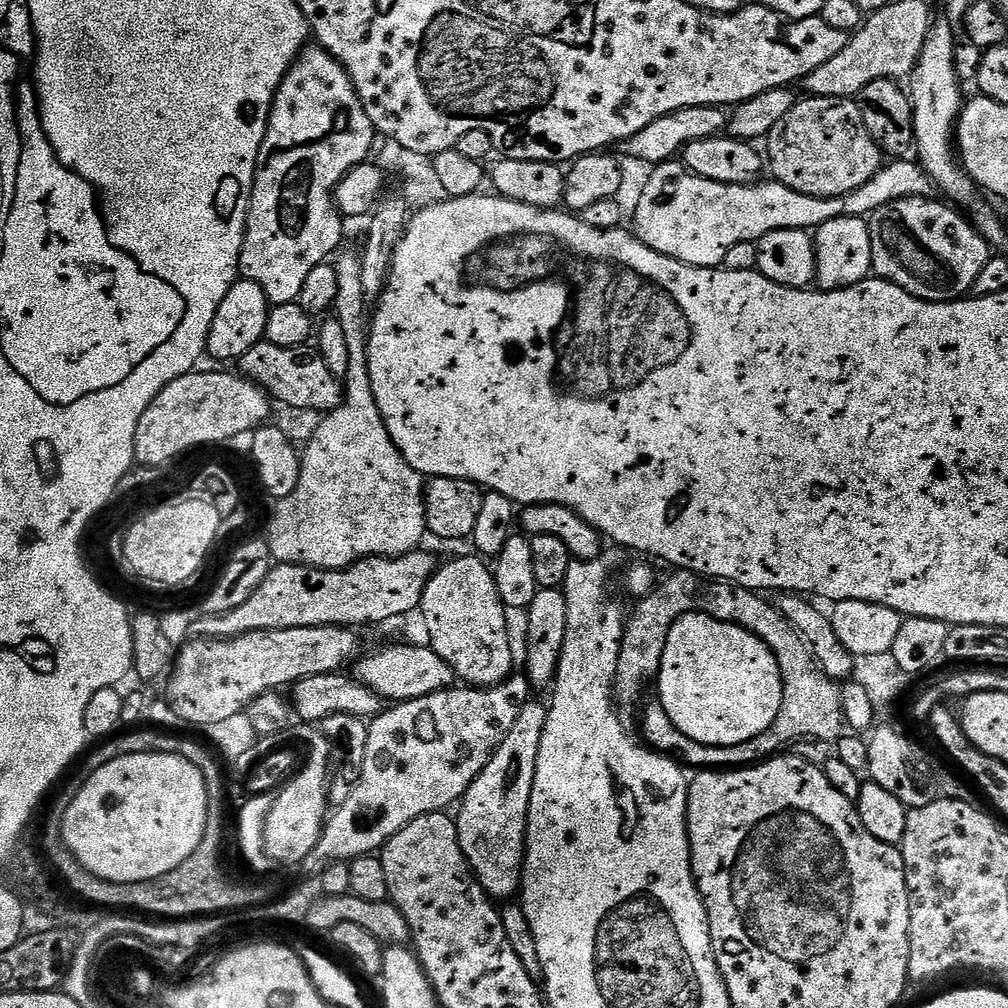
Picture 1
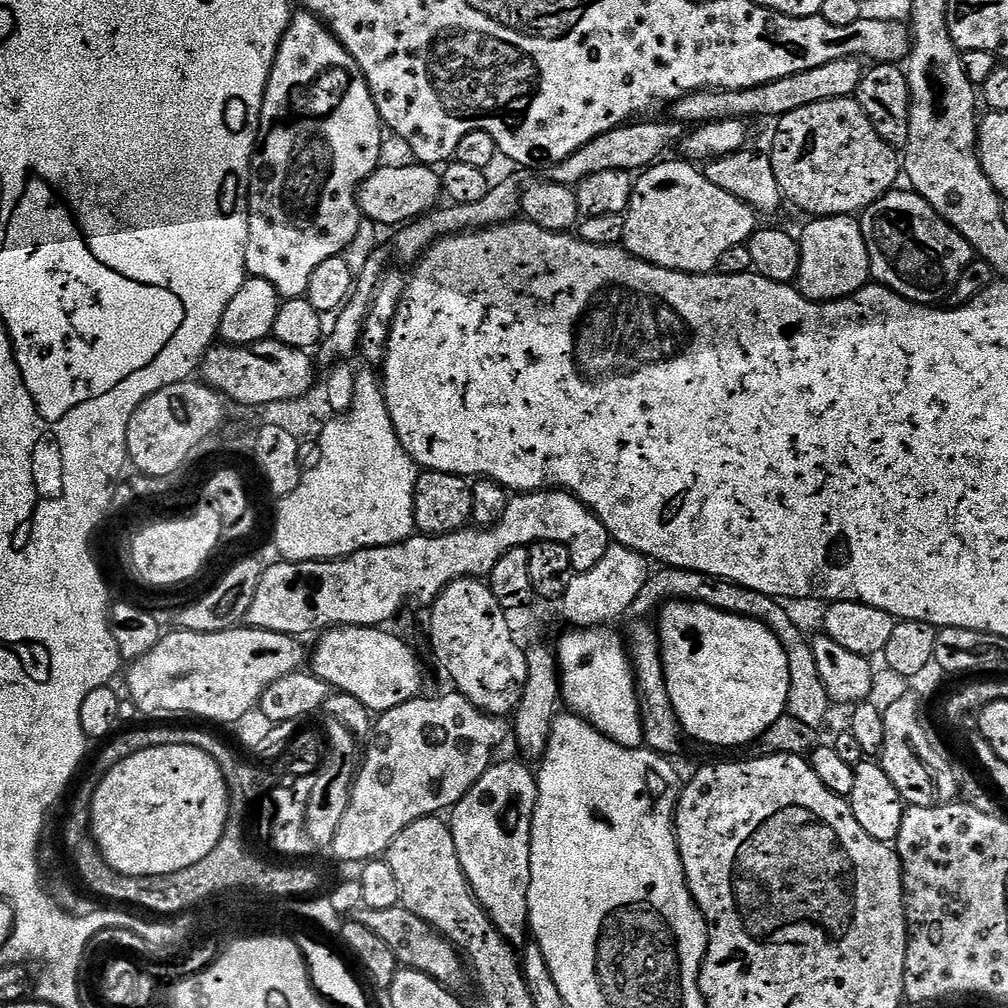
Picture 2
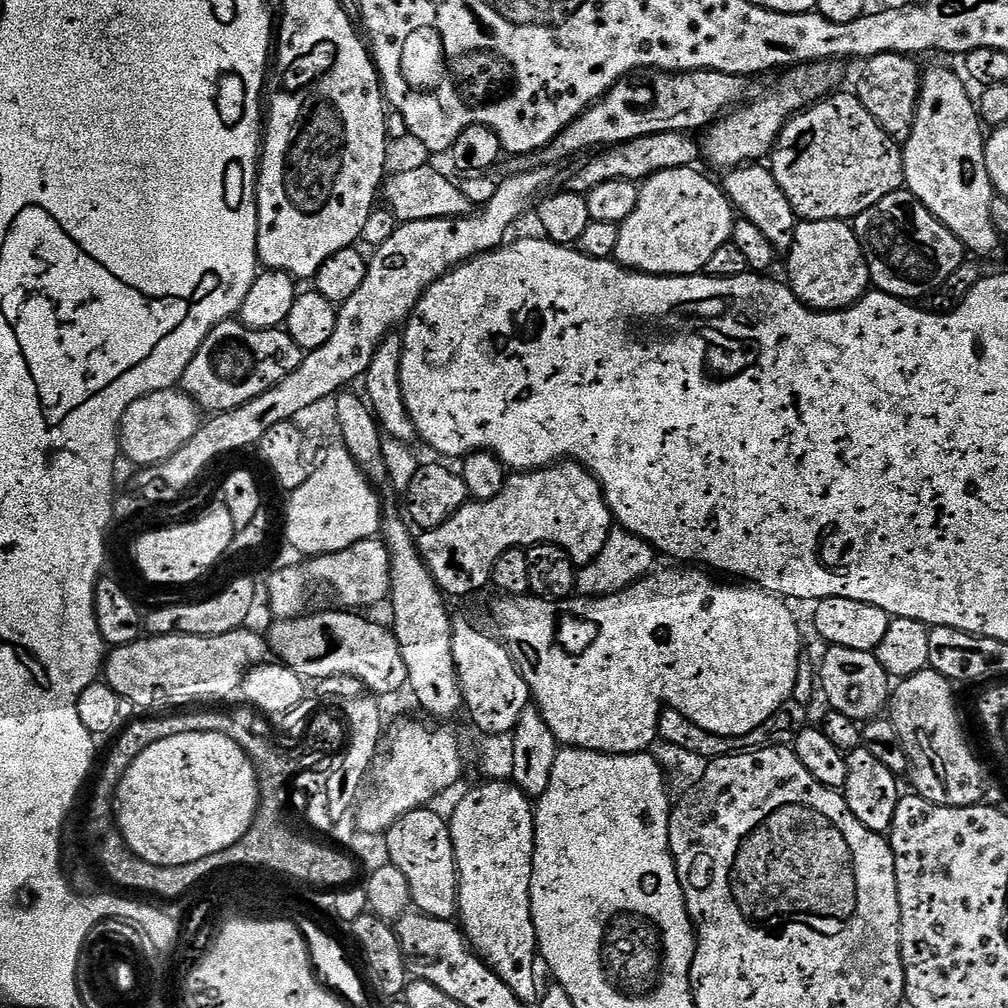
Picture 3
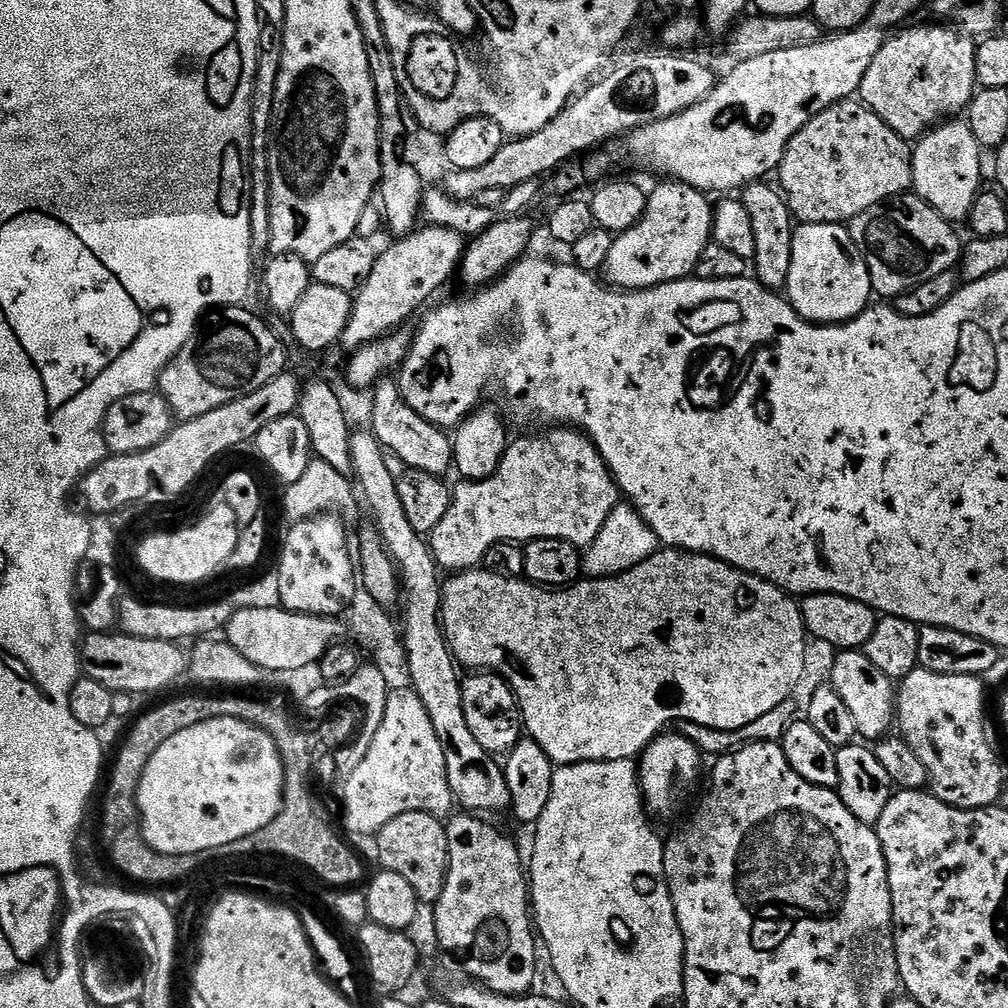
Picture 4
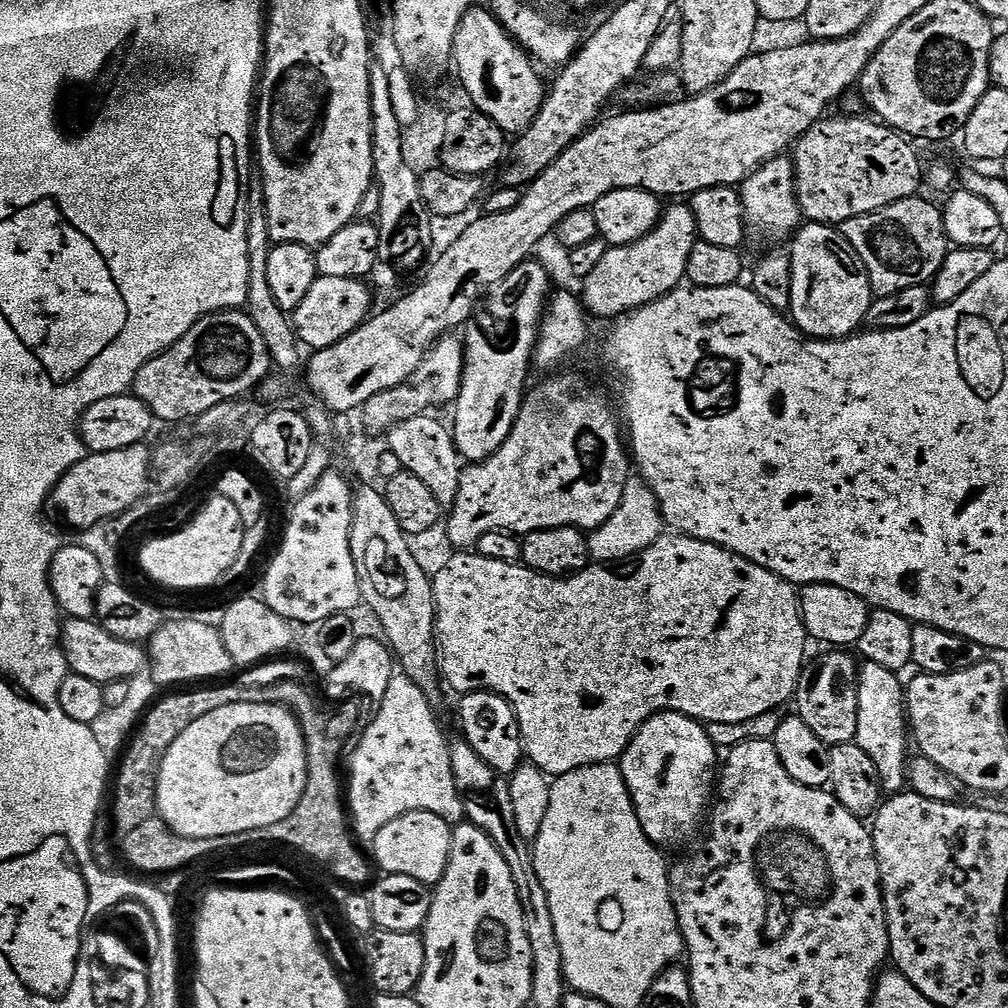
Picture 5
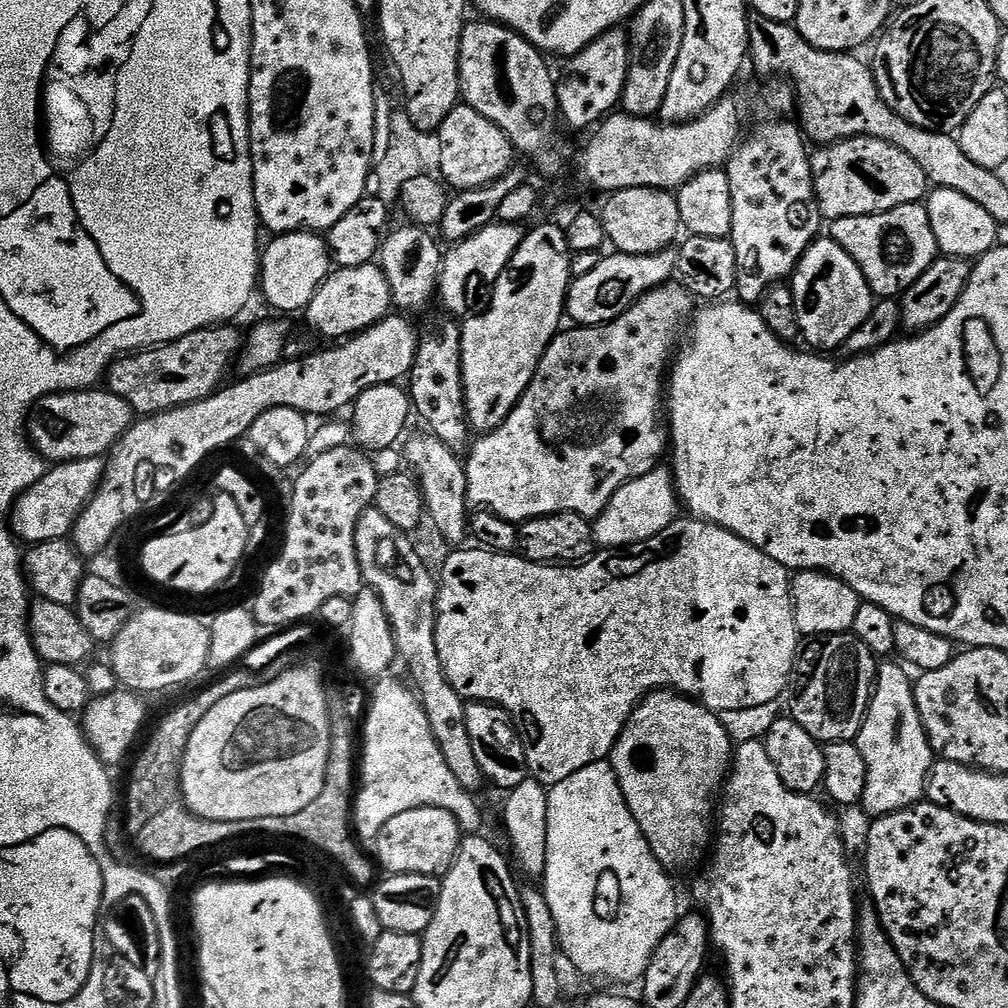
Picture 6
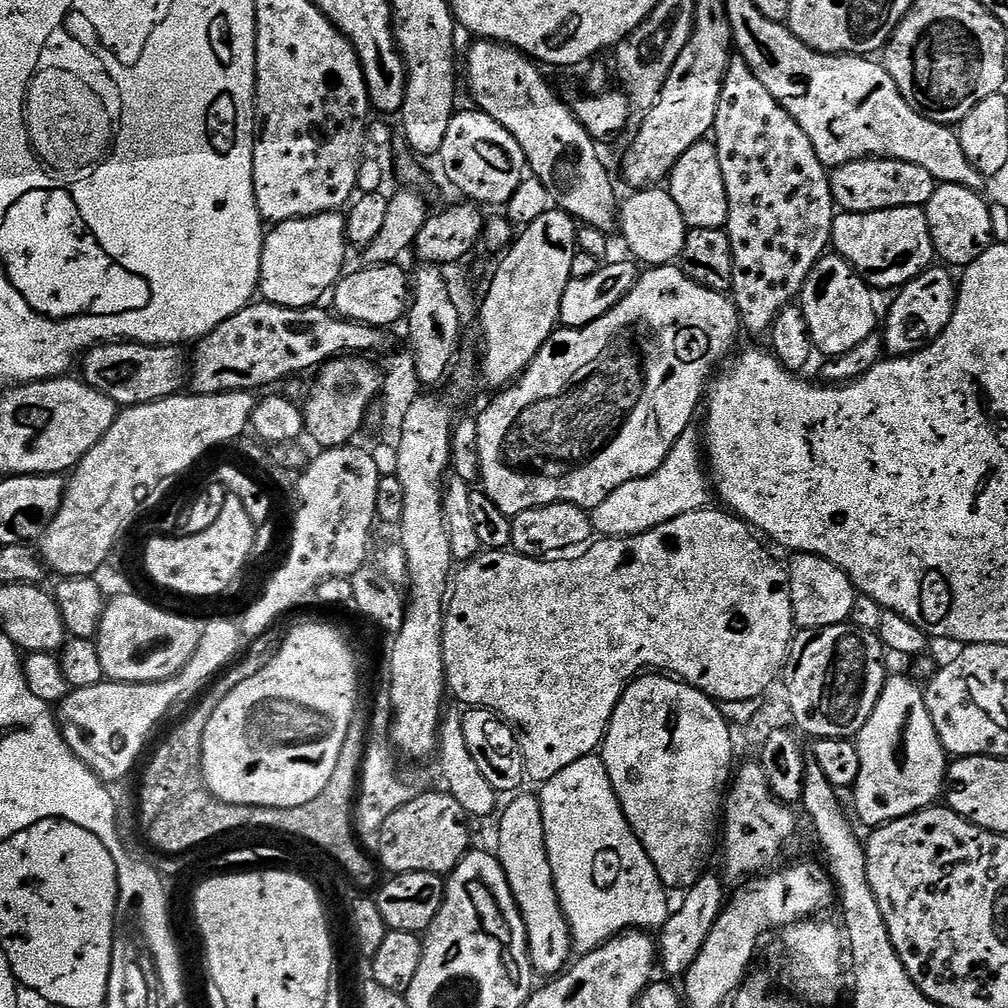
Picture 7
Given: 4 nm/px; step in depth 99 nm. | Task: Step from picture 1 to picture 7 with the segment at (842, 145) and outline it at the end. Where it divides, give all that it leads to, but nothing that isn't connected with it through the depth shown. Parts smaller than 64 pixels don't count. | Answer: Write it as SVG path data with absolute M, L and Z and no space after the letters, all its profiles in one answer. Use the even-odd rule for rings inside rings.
M855 160L831 169L832 199L837 209L846 212L877 212L891 208L924 208L930 202L938 182L922 166L897 160Z

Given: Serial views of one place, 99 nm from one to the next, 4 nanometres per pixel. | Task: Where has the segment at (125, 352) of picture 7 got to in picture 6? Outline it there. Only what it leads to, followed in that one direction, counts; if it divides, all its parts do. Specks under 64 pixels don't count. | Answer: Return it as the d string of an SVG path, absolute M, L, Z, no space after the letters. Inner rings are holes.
M225 322L219 326L203 328L194 334L186 334L182 338L172 340L168 344L125 354L119 360L113 360L106 373L107 391L118 394L118 398L127 402L132 407L133 413L141 417L156 416L160 412L169 412L171 408L181 408L205 400L225 383L224 375L232 364L232 356L241 355L242 332L232 327L236 326Z

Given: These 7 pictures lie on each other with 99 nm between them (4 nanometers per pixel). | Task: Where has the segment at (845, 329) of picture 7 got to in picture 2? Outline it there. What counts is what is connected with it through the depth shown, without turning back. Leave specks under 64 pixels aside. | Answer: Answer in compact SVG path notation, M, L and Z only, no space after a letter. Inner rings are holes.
M853 216L815 217L805 226L800 241L800 268L796 286L808 300L828 303L843 300L867 287L871 279L869 250L859 219Z

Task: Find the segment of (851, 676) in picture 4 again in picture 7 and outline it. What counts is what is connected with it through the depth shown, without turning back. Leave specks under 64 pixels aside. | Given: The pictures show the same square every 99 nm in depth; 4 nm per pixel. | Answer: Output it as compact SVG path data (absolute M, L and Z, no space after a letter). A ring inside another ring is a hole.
M889 675L884 681L884 689L882 694L878 698L878 702L874 706L874 710L870 714L870 718L866 718L866 726L862 726L862 730L856 733L854 737L854 743L858 750L858 778L854 785L854 793L856 792L856 816L855 819L861 820L864 824L869 824L869 829L875 830L882 824L888 824L892 820L898 818L906 818L907 816L913 816L916 812L922 811L924 808L931 808L937 803L936 800L941 799L942 793L946 788L946 781L948 779L948 766L950 763L950 757L945 752L942 742L938 738L938 730L934 730L934 722L930 722L930 710L926 710L926 702L924 701L923 687L918 683L915 684L912 680L907 680L904 676L892 676Z

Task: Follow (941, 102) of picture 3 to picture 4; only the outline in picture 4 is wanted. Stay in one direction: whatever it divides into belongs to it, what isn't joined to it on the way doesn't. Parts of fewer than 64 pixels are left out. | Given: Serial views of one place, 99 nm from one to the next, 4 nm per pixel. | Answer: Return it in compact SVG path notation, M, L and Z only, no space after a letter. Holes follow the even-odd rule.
M944 122L931 129L927 134L921 136L918 143L912 148L912 188L915 195L919 196L921 200L925 200L943 220L949 222L967 221L976 197L982 191L980 155L982 155L980 143L974 138L967 122Z

